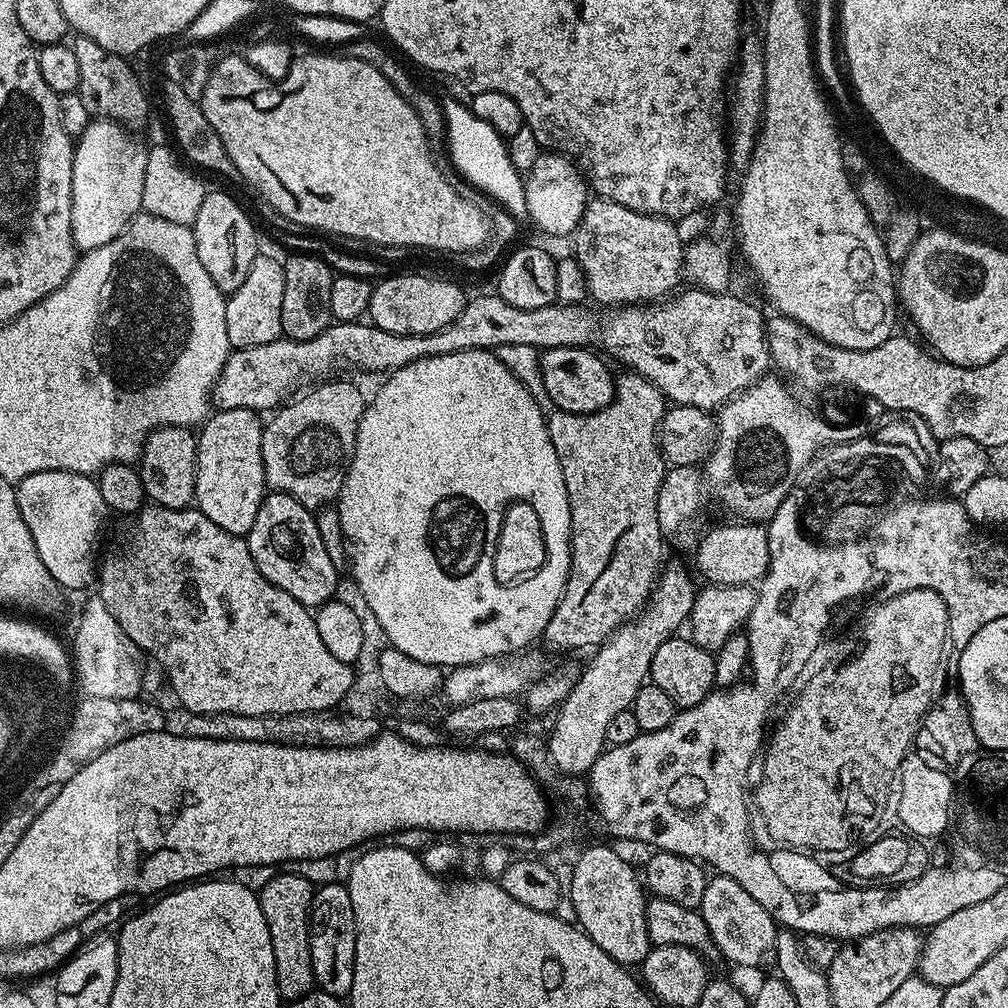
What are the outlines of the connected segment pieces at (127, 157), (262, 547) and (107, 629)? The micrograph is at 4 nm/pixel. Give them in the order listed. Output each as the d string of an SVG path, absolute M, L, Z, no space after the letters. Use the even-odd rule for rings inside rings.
M93 119L72 150L72 237L81 253L114 242L118 234L142 212L142 182L146 182L148 148L140 145L123 124Z
M269 491L265 495L246 539L261 574L274 586L286 590L290 598L298 598L309 610L319 608L337 595L338 569L330 562L330 554L326 554L315 515L290 494Z
M92 594L92 597L85 602L84 609L80 612L80 621L76 624L76 633L72 636L72 642L70 641L70 651L72 667L75 668L74 680L85 697L134 699L141 695L140 687L144 684L144 668L140 665L142 653L136 643L122 630L122 626L118 626L114 614L106 610L106 602L102 602L99 594Z

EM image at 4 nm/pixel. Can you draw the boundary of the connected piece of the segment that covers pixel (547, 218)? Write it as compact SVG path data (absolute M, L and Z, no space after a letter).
M541 151L538 162L530 166L523 177L527 219L533 220L548 236L568 236L575 233L590 199L588 181L575 162L563 152Z

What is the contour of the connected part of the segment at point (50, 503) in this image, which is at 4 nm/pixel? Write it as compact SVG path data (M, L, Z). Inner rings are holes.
M42 470L22 478L15 485L15 490L22 522L26 522L26 530L30 530L34 546L38 546L38 558L42 558L42 566L50 570L50 578L54 578L54 582L67 591L69 588L72 592L80 592L91 584L93 587L98 580L98 557L102 552L100 535L104 532L104 519L110 516L99 483L92 476L83 476L77 472Z

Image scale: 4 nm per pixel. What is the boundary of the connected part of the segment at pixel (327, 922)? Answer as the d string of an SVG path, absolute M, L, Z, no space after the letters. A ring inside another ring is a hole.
M321 884L312 898L308 922L310 958L314 966L315 987L331 996L347 997L354 986L356 961L356 919L347 887L342 884Z

